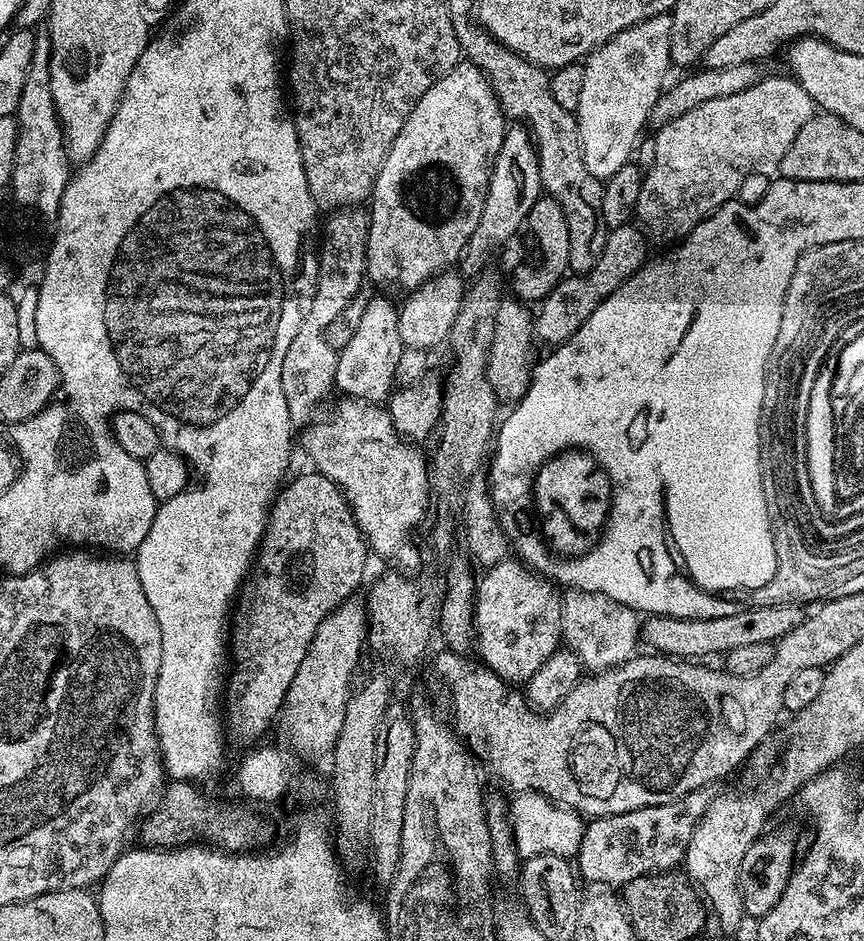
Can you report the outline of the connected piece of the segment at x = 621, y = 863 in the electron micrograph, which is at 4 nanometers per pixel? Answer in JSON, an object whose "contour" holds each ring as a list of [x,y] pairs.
{"contour":[[[711,787],[699,788],[658,806],[589,819],[580,851],[574,857],[579,875],[584,875],[592,884],[600,884],[596,886],[623,886],[643,876],[673,871],[683,861],[686,846],[690,846],[690,838],[706,814],[713,795]]]}

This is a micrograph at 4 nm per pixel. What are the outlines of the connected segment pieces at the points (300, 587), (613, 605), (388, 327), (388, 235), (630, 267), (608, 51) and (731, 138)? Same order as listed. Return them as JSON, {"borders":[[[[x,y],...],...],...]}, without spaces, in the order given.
{"borders":[[[[307,470],[301,476],[296,476],[292,481],[281,487],[277,497],[272,502],[268,514],[268,522],[264,526],[264,537],[260,540],[260,546],[256,549],[256,559],[252,571],[247,577],[246,585],[234,604],[234,617],[230,622],[230,652],[236,655],[236,673],[231,673],[226,684],[226,728],[229,733],[236,736],[260,736],[268,728],[268,720],[275,721],[280,715],[280,709],[284,706],[284,695],[290,690],[290,682],[294,682],[294,674],[298,674],[298,666],[302,666],[302,658],[306,658],[306,650],[322,622],[344,600],[351,599],[357,592],[356,587],[364,580],[364,571],[368,568],[368,556],[370,549],[360,533],[358,522],[352,513],[352,507],[348,499],[340,493],[340,487],[330,478],[326,478],[320,472]]],[[[568,590],[562,596],[560,634],[567,651],[579,660],[581,669],[592,674],[605,672],[637,655],[638,613],[597,592]]],[[[384,296],[371,297],[366,310],[362,310],[362,322],[350,342],[336,354],[336,382],[345,397],[363,400],[369,404],[380,404],[387,401],[397,383],[396,371],[400,368],[400,359],[406,355],[406,349],[399,334],[399,307],[391,304]]],[[[467,62],[456,64],[454,70],[450,70],[438,82],[434,82],[434,86],[430,86],[430,90],[426,90],[426,94],[422,94],[422,98],[418,98],[414,110],[410,110],[410,118],[406,118],[398,138],[394,138],[394,142],[386,154],[386,162],[382,162],[382,170],[378,170],[376,184],[372,187],[370,197],[372,208],[370,207],[368,212],[368,267],[366,269],[367,279],[371,283],[373,280],[376,284],[393,284],[396,288],[404,287],[404,290],[420,288],[433,276],[438,276],[441,272],[451,269],[459,261],[466,242],[470,242],[470,234],[474,234],[474,230],[478,227],[478,218],[482,218],[488,179],[494,166],[494,158],[498,158],[498,150],[504,141],[505,131],[506,117],[500,109],[498,98],[490,86],[490,82],[484,76],[483,70],[473,64]]],[[[629,222],[611,229],[606,238],[606,246],[602,246],[602,255],[598,262],[594,262],[592,270],[565,275],[554,286],[554,290],[550,290],[547,298],[539,301],[540,313],[537,311],[534,316],[535,339],[547,346],[565,344],[574,330],[578,330],[578,326],[586,322],[586,318],[590,318],[590,314],[594,314],[594,310],[598,310],[598,306],[602,306],[602,302],[606,302],[606,298],[610,298],[618,286],[625,284],[639,268],[644,267],[650,256],[644,240],[645,233],[635,223]]],[[[668,14],[639,20],[634,26],[610,38],[602,47],[593,50],[583,61],[586,79],[582,81],[582,95],[578,98],[574,115],[582,138],[582,158],[586,162],[586,170],[590,170],[590,174],[594,174],[594,178],[601,182],[608,180],[610,174],[622,170],[622,166],[633,159],[636,146],[642,139],[640,131],[644,123],[649,123],[654,102],[658,102],[660,93],[666,87],[664,79],[668,76],[668,68],[673,67],[670,58],[671,25],[672,18]]],[[[768,78],[761,79],[756,85],[754,95],[760,100],[744,100],[748,99],[745,93],[739,92],[730,94],[730,98],[714,98],[710,102],[702,102],[694,110],[682,114],[682,118],[674,118],[669,124],[659,127],[657,132],[660,133],[654,136],[654,162],[644,173],[644,185],[642,194],[638,194],[635,214],[635,219],[649,237],[657,236],[660,240],[679,242],[717,208],[729,203],[747,176],[772,178],[779,173],[782,154],[790,150],[790,142],[794,142],[798,130],[802,130],[802,126],[806,126],[806,122],[817,115],[818,109],[816,103],[807,98],[780,100],[784,96],[783,86]]]]}

